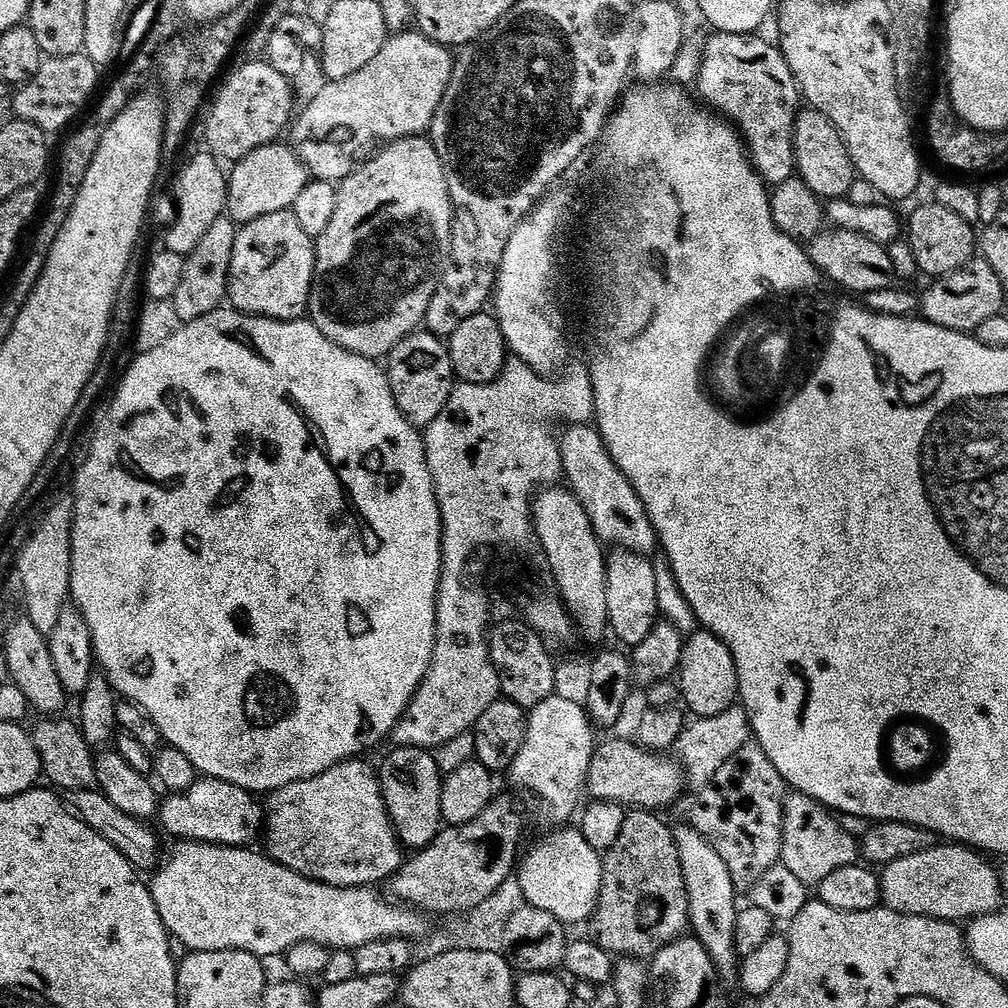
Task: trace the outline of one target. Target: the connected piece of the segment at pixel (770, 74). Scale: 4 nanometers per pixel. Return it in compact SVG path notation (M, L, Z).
M713 35L713 40L704 48L704 61L700 64L700 96L721 117L727 118L732 108L797 108L802 104L802 93L796 86L790 66L775 43L759 40L759 35L725 36Z

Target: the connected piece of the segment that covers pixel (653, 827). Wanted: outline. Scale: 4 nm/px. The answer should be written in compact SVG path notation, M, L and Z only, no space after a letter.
M652 810L629 811L622 822L623 835L602 856L602 894L597 900L596 912L591 916L590 927L596 931L595 943L616 958L626 958L632 948L652 948L652 944L667 947L681 939L690 928L686 878L683 877L686 864L680 860L680 848L671 830L656 816L659 815Z

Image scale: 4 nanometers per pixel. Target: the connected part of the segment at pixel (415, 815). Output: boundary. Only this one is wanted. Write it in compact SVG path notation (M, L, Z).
M396 746L393 749L393 752L385 758L384 765L379 765L378 768L380 793L401 845L408 850L423 850L429 848L442 831L442 821L444 819L442 814L442 790L444 789L442 773L436 765L435 755L427 748Z

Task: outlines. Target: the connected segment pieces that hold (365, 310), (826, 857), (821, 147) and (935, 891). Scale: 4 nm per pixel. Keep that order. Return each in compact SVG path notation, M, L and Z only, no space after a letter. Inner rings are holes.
M423 135L408 136L405 140L391 141L380 150L381 152L373 160L365 159L355 172L349 174L345 180L339 181L336 189L338 203L334 210L334 218L330 218L330 226L326 226L324 233L315 237L314 240L316 265L314 266L312 293L308 303L308 312L312 323L318 326L318 330L322 330L322 334L326 334L326 338L330 338L348 352L375 361L387 357L388 353L396 349L398 342L411 336L425 323L428 307L434 298L436 287L439 286L440 279L444 277L444 267L448 264L448 255L452 253L452 222L454 219L454 205L448 189L448 179L431 139L425 138Z
M792 794L784 802L784 837L780 858L795 878L807 886L819 886L834 870L848 868L858 860L858 840L836 820L829 809L809 796Z
M804 110L796 117L796 172L816 196L825 201L847 197L858 173L838 130L820 112Z
M952 842L943 846L903 856L901 860L895 860L883 869L880 876L880 898L883 907L891 908L893 912L900 912L904 916L928 916L931 920L949 922L972 922L977 916L989 916L992 912L1001 911L1000 899L1003 898L1004 892L1000 889L1000 876L984 861L987 859L967 846L957 846Z

